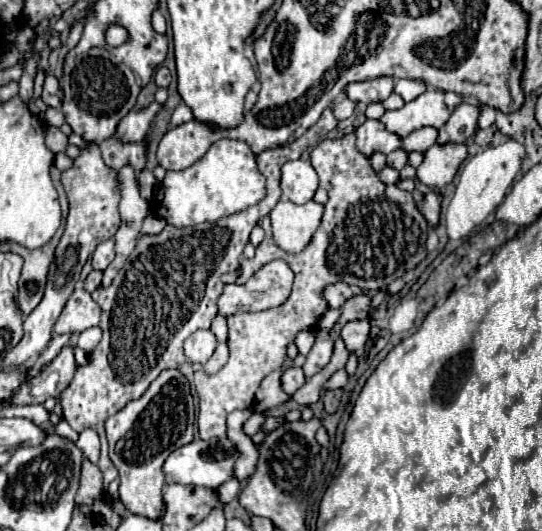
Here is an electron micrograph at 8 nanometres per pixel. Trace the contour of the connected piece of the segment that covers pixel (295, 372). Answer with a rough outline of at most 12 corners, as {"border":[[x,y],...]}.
{"border":[[300,367],[284,369],[280,377],[288,395],[304,385],[306,377]]}

